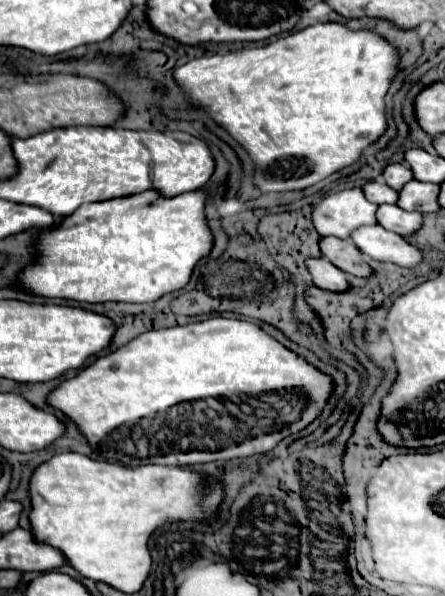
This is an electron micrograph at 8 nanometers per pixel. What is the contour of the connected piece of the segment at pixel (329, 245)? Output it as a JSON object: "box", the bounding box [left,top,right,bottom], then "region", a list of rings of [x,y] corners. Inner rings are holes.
{"box":[320,236,372,278],"region":[[[328,236],[328,238],[320,240],[320,250],[340,270],[344,270],[352,276],[370,278],[370,274],[372,274],[370,264],[364,260],[364,254],[352,242]]]}

